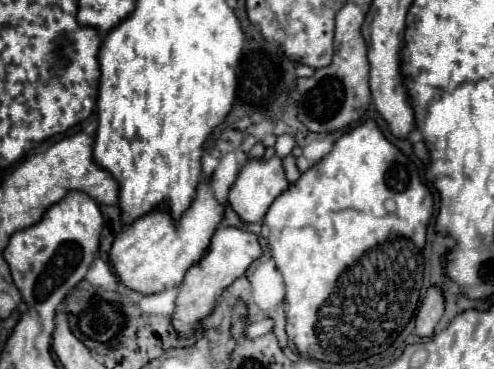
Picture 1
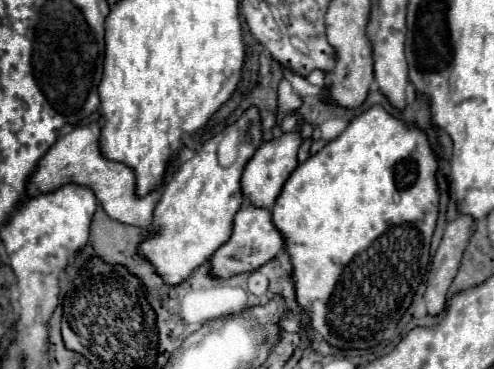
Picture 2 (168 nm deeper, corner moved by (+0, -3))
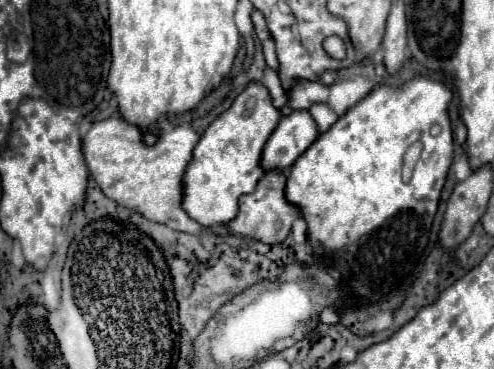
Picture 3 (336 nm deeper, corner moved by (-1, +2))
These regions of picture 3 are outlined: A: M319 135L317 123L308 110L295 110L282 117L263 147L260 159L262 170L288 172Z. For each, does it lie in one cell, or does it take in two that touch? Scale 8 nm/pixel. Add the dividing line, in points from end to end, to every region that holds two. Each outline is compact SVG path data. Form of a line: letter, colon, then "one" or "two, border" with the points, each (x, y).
A: one

